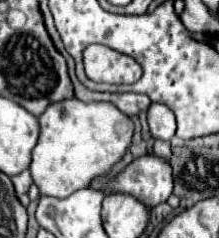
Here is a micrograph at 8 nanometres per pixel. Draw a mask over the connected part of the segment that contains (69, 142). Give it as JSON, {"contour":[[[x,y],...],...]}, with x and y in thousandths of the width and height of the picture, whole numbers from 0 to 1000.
{"contour":[[[352,412],[279,420],[178,487],[178,588],[151,622],[132,723],[205,824],[306,832],[342,798],[397,790],[406,765],[507,714],[598,605],[607,513],[498,429],[388,437]]]}

